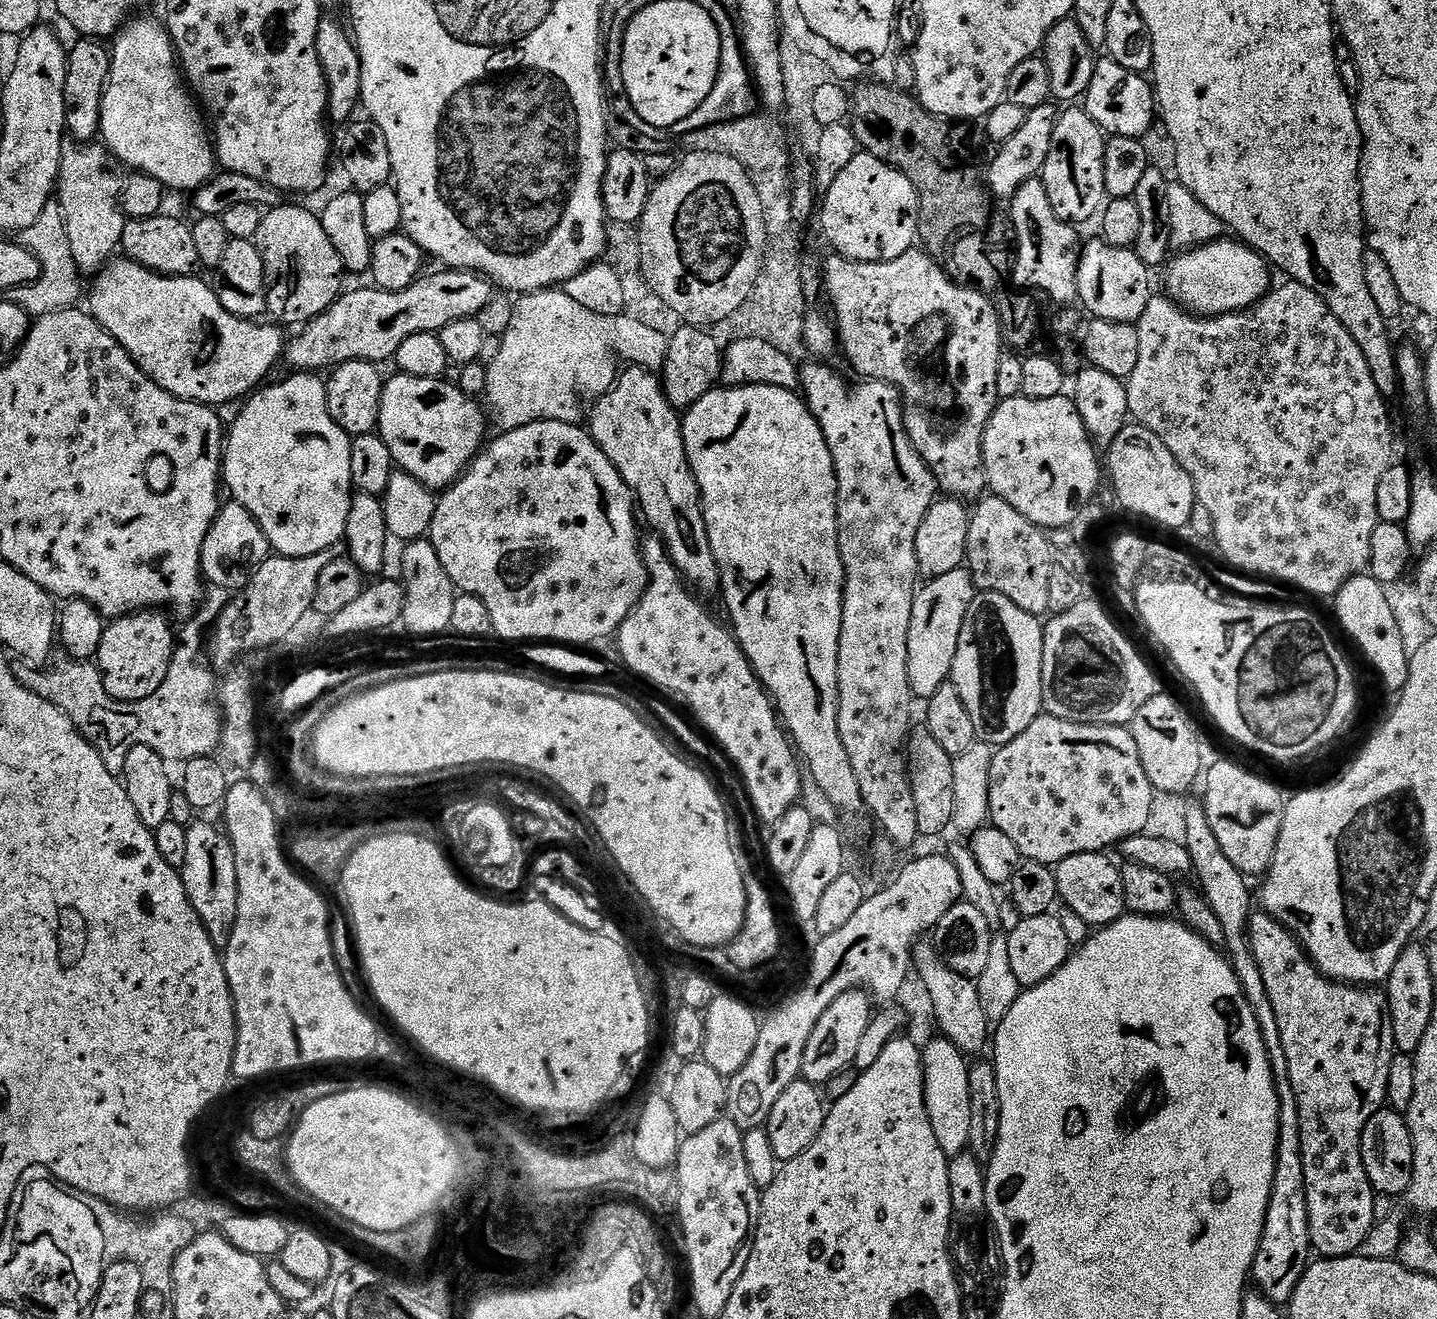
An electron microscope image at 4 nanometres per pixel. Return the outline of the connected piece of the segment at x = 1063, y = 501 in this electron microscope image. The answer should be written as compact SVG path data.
M1021 394L1009 400L1000 400L984 431L986 484L995 495L1010 502L1018 514L1026 514L1030 522L1045 530L1062 528L1071 524L1074 506L1090 500L1102 488L1102 460L1096 457L1096 453L1098 448L1088 435L1074 399L1063 395L1035 400Z

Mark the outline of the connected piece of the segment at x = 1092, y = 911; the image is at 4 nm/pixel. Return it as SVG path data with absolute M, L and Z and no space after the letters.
M1079 852L1055 865L1059 899L1090 926L1113 924L1125 915L1121 865L1104 852Z

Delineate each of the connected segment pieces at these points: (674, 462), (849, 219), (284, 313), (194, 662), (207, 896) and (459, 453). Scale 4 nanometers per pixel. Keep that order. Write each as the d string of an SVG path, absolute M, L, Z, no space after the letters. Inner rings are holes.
M625 367L617 375L612 389L591 405L590 416L591 412L590 431L596 444L602 450L602 454L606 454L610 462L614 462L626 486L630 486L632 495L636 497L642 509L643 519L645 516L656 527L653 529L663 540L668 550L668 559L679 569L681 576L693 589L701 588L704 592L719 593L721 591L720 567L714 558L714 550L710 546L710 534L706 530L704 502L700 495L700 487L694 478L686 454L682 416L666 398L661 377L650 368Z
M857 151L854 162L838 174L834 186L823 193L824 205L820 208L820 224L824 227L824 236L833 244L839 255L848 260L861 260L867 264L890 262L902 258L902 254L913 251L920 235L920 192L905 172L887 164L873 152Z
M280 207L264 212L254 241L262 254L268 279L267 315L284 326L303 326L327 312L341 295L340 279L346 276L346 269L342 258L338 258L338 250L330 246L330 238L326 238L326 230L322 230L322 222L315 211Z
M209 587L205 591L198 607L191 613L192 621L184 629L179 629L176 652L172 655L170 670L166 674L165 681L158 686L158 690L154 694L150 694L149 698L145 700L133 702L115 699L104 688L104 679L99 667L91 659L77 660L67 654L61 655L61 660L53 659L52 668L38 673L33 680L30 680L31 687L35 688L40 696L45 696L59 705L85 736L99 741L100 753L109 768L113 770L123 769L126 754L136 744L149 744L168 762L173 762L172 760L187 762L199 756L212 756L221 747L224 721L217 701L215 699L212 701L212 696L214 698L213 669L206 663L206 637L209 635L212 625L222 614L229 599L230 592L227 588Z
M199 820L187 825L186 862L182 875L194 910L202 918L216 947L222 950L228 945L228 936L238 918L238 870L234 846L223 827L215 828L210 821Z
M395 374L395 375L396 375L396 376L391 376L391 375L389 375L389 376L388 376L388 377L387 377L387 380L386 380L386 383L385 383L385 386L384 386L384 393L383 393L383 394L382 394L382 402L381 402L381 403L380 403L380 423L379 423L379 425L378 425L378 434L379 434L379 435L380 435L380 436L381 436L381 437L382 437L382 438L383 438L383 439L384 439L384 441L385 441L385 442L386 442L386 446L390 446L390 454L391 454L391 455L392 455L392 459L393 459L393 461L394 461L394 464L395 464L395 467L396 467L396 468L397 468L397 469L400 469L400 470L401 470L401 471L404 471L404 472L409 472L409 474L410 474L410 475L412 475L412 476L414 476L414 477L416 477L416 478L418 478L418 480L419 480L419 481L420 481L420 482L422 482L422 483L423 483L423 484L425 484L425 486L427 486L427 487L428 487L428 488L430 488L430 489L433 489L433 490L443 490L443 489L445 489L445 488L451 488L451 487L452 487L452 485L453 485L453 484L455 484L455 483L456 483L456 481L457 481L457 480L459 480L459 479L460 479L460 477L461 477L461 476L463 476L463 475L464 475L464 469L465 469L465 468L467 468L467 467L468 467L468 465L469 465L469 464L471 464L471 462L472 462L472 460L473 460L473 458L475 458L475 457L476 457L476 455L477 455L477 454L479 454L479 453L480 453L480 450L481 450L481 448L483 448L483 447L484 447L484 445L485 445L485 443L486 443L486 437L487 437L487 436L488 436L488 435L489 435L489 433L488 433L488 434L487 434L487 432L488 432L488 422L489 422L489 426L490 426L490 420L489 420L489 417L488 417L488 416L487 416L487 415L486 415L486 412L485 412L485 416L486 416L486 417L484 417L484 412L483 412L483 410L482 410L482 409L480 409L480 404L481 404L481 401L480 401L480 400L479 400L479 399L476 399L476 398L473 398L473 397L471 397L471 396L469 396L469 395L468 395L468 393L466 393L466 392L464 392L464 391L462 391L462 390L461 390L461 389L460 389L460 385L459 385L459 383L456 383L456 382L453 382L453 381L452 381L452 384L451 384L451 382L450 382L450 381L448 381L448 378L437 378L437 379L435 379L435 380L431 380L431 379L430 379L430 378L420 378L420 377L418 377L418 376L407 376L407 375L405 375L405 374Z

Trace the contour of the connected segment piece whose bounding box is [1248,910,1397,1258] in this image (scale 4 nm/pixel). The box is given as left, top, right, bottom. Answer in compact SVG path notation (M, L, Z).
M1256 910L1248 917L1248 941L1252 947L1252 953L1258 958L1258 970L1262 970L1262 982L1266 982L1266 994L1270 994L1270 1006L1274 1006L1274 1018L1278 1018L1278 1034L1282 1034L1282 1050L1286 1050L1286 1066L1290 1066L1290 1082L1294 1086L1294 1098L1298 1102L1300 1137L1302 1138L1302 1170L1306 1170L1306 1206L1313 1249L1324 1258L1359 1253L1378 1220L1378 1215L1376 1216L1378 1196L1366 1174L1366 1166L1362 1162L1362 1130L1366 1122L1374 1118L1376 1111L1385 1107L1388 1098L1390 1062L1397 1053L1394 1026L1390 1022L1387 991L1376 986L1345 986L1340 982L1330 982L1329 978L1312 963L1312 957L1305 952L1288 926L1275 920L1269 912Z

